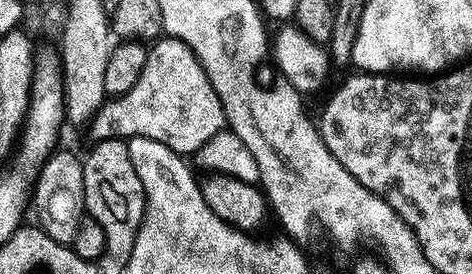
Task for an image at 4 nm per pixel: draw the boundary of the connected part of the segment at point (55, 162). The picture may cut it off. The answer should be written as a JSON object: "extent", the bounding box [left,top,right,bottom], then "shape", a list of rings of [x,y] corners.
{"extent":[33,150,87,248],"shape":[[[56,150],[55,154],[44,163],[42,169],[33,183],[33,215],[36,215],[37,225],[47,236],[53,240],[56,248],[74,248],[77,235],[81,232],[81,225],[87,215],[87,202],[85,201],[85,169],[83,159],[75,156],[71,151]]]}

